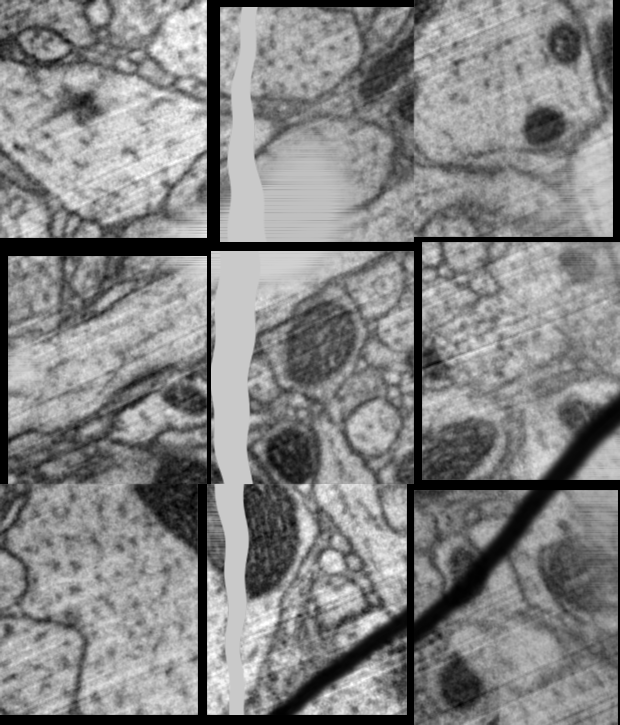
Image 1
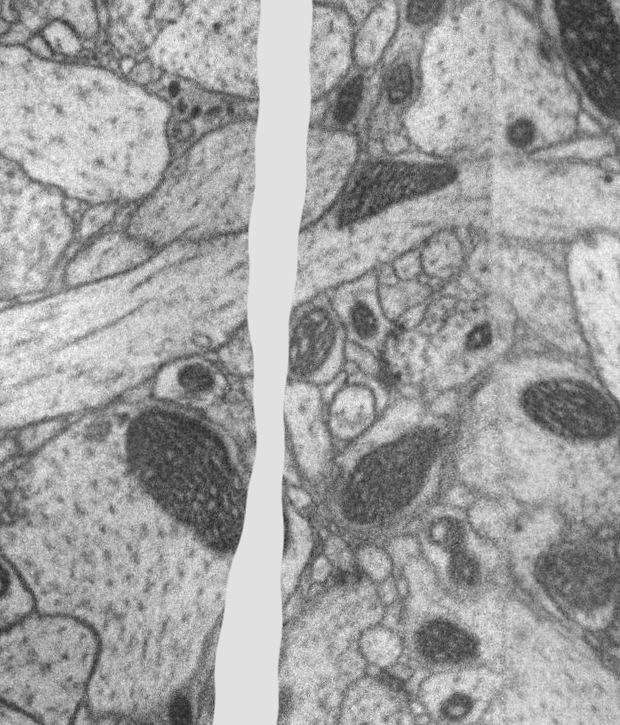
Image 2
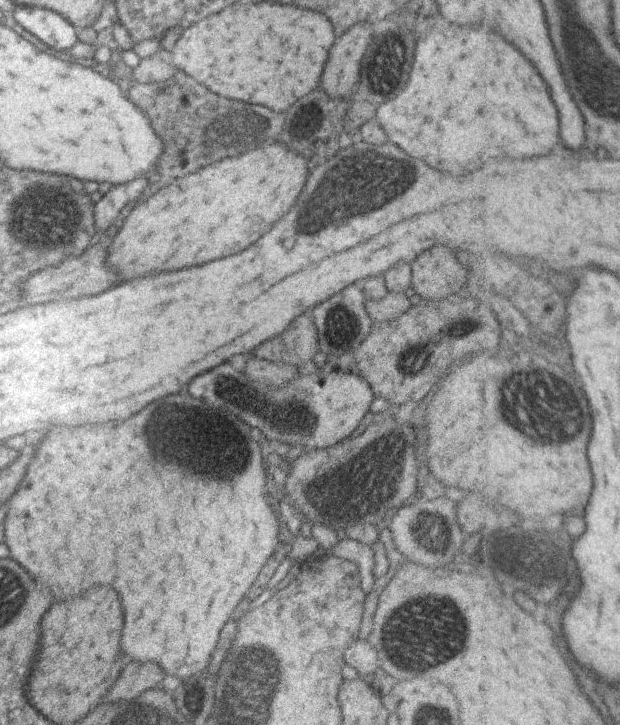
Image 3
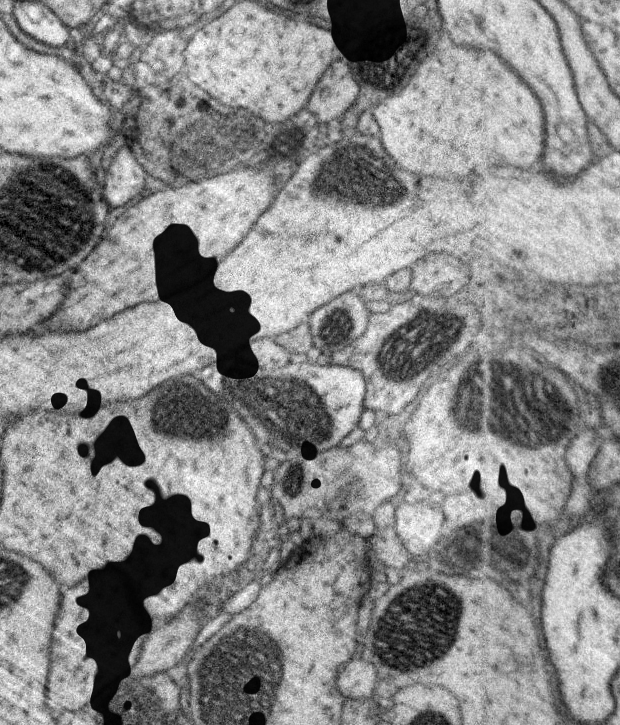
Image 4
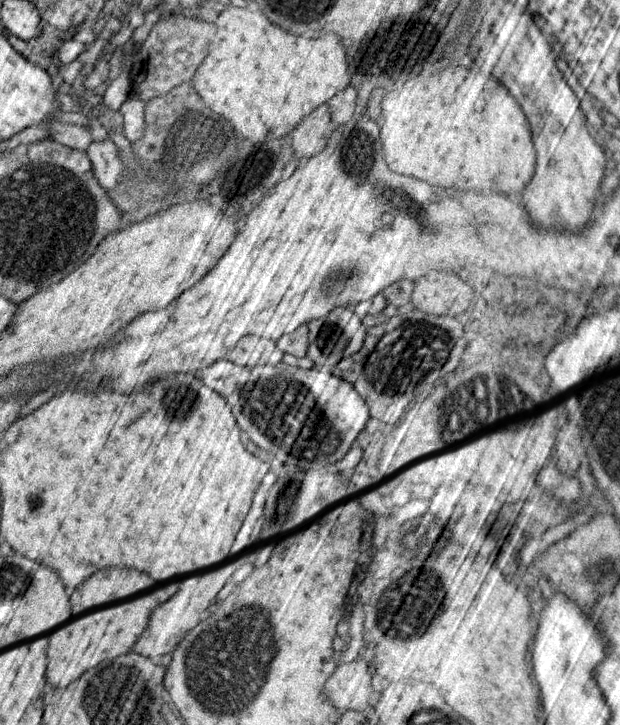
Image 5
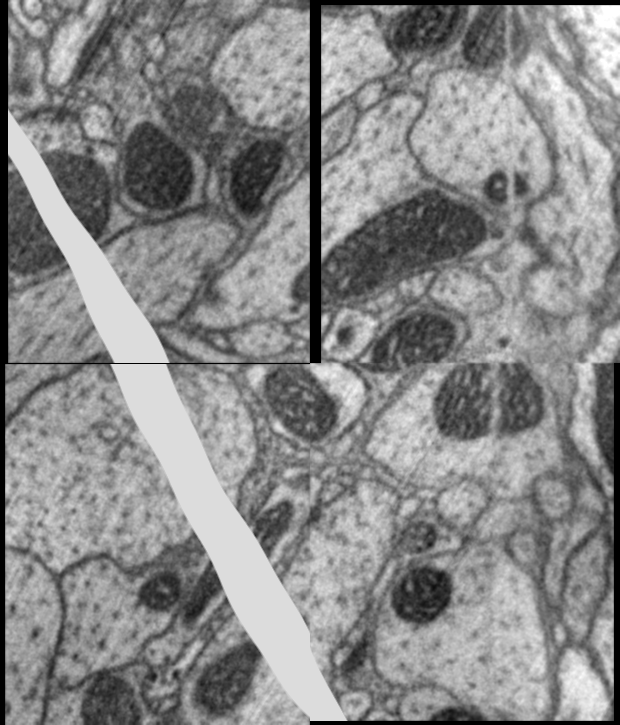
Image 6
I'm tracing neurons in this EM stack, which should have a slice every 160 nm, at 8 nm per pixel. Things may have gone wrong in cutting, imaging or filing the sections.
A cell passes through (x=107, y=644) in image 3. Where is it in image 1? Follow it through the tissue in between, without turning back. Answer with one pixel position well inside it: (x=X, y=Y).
(x=25, y=667)

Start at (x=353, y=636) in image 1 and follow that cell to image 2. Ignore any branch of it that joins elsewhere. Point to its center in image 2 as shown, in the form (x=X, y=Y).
(x=380, y=647)

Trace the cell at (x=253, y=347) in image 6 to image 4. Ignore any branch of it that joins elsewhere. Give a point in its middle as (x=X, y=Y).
(x=266, y=353)

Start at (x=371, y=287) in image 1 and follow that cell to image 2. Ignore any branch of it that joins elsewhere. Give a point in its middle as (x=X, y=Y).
(x=357, y=303)

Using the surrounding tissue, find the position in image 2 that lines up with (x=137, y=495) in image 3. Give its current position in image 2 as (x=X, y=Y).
(x=117, y=493)

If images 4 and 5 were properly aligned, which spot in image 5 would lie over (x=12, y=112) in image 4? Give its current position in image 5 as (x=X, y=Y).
(x=13, y=115)

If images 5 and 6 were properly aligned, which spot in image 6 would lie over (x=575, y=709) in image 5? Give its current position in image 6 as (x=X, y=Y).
(x=586, y=702)

